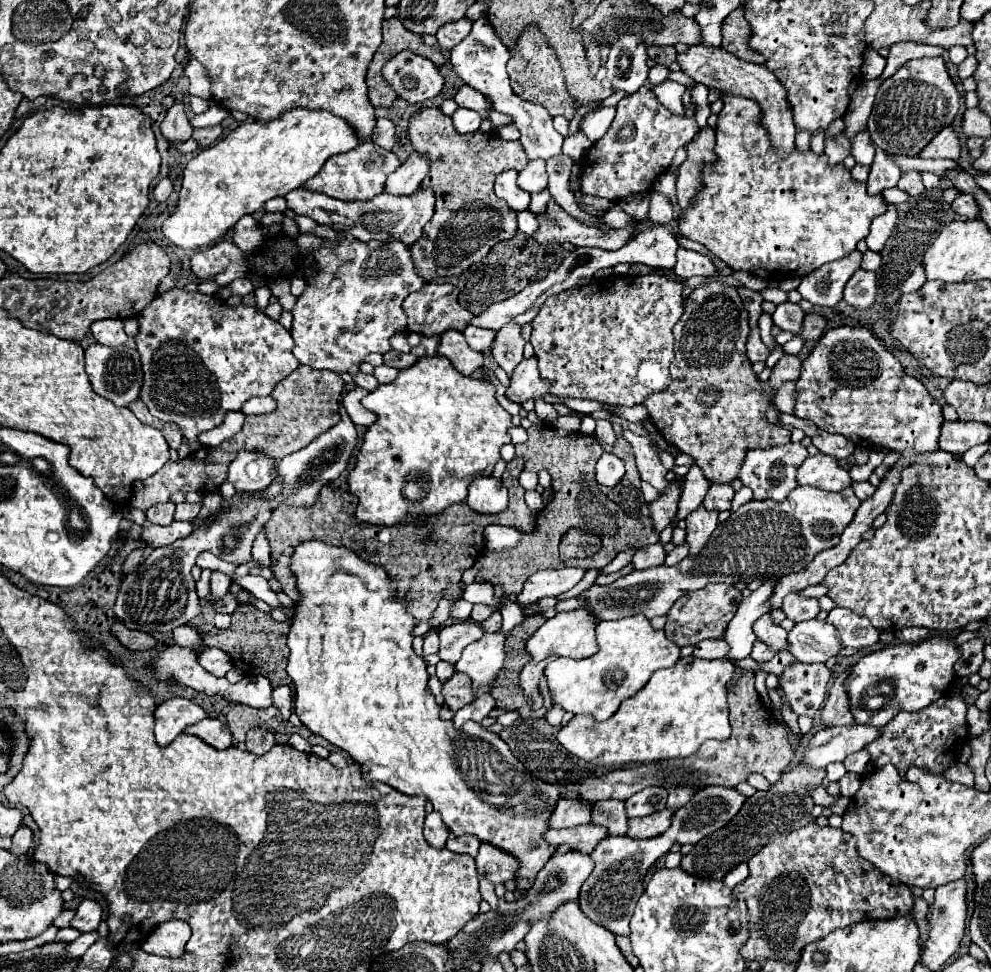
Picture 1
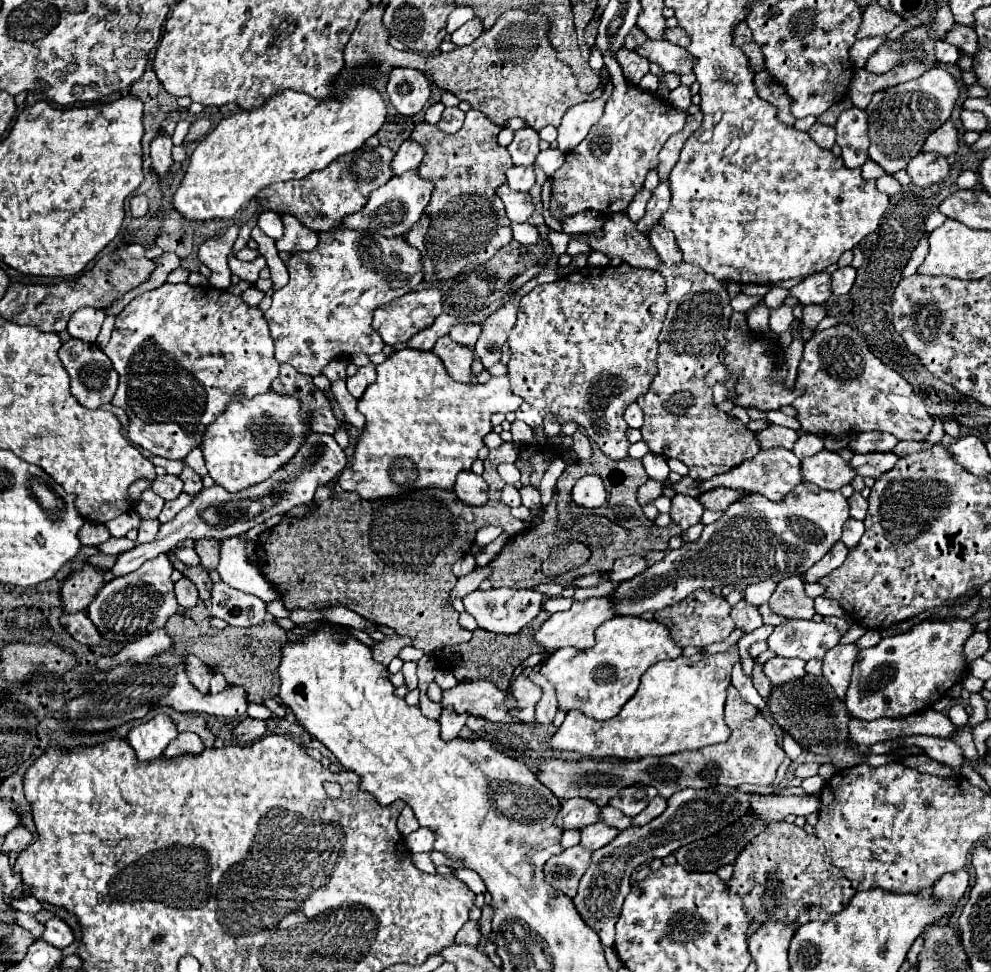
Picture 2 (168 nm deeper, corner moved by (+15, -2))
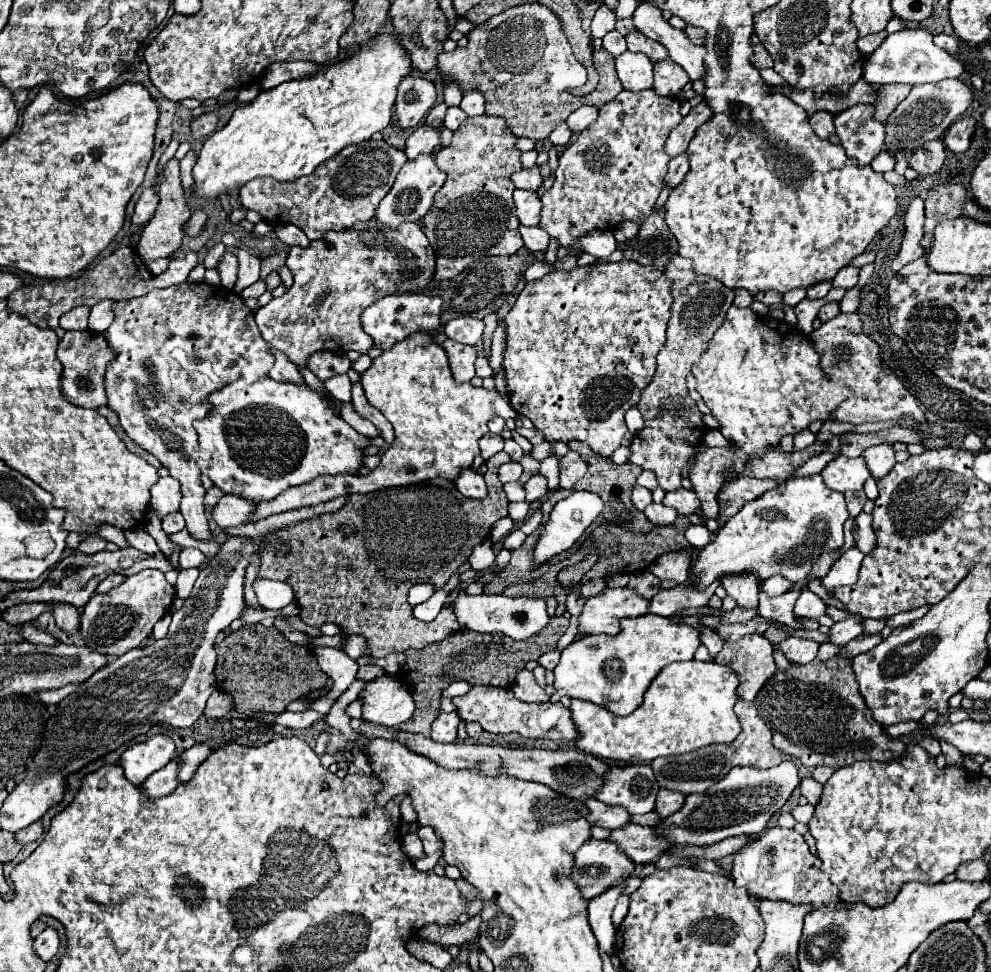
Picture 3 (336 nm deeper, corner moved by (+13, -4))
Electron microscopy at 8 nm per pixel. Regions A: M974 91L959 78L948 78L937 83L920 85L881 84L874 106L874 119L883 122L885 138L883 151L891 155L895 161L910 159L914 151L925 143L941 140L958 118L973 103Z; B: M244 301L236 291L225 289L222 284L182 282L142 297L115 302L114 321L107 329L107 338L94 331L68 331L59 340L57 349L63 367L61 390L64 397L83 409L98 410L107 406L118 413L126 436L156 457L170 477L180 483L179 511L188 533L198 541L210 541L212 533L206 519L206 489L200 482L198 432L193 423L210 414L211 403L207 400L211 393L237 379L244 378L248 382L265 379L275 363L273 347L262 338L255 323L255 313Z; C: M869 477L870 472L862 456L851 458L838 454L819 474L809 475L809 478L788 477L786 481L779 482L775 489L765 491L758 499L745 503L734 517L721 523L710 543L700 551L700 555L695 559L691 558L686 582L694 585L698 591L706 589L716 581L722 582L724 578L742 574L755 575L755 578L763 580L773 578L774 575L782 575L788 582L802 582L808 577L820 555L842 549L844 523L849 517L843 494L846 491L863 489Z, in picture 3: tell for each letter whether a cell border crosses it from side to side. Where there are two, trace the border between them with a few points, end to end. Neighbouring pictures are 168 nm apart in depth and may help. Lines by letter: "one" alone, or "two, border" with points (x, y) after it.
A: two, border (913, 86), (909, 93), (889, 113), (884, 122)
B: two, border (107, 338), (107, 345), (113, 354), (107, 363), (104, 374), (104, 392), (107, 405)
C: two, border (818, 474), (830, 488), (843, 493)

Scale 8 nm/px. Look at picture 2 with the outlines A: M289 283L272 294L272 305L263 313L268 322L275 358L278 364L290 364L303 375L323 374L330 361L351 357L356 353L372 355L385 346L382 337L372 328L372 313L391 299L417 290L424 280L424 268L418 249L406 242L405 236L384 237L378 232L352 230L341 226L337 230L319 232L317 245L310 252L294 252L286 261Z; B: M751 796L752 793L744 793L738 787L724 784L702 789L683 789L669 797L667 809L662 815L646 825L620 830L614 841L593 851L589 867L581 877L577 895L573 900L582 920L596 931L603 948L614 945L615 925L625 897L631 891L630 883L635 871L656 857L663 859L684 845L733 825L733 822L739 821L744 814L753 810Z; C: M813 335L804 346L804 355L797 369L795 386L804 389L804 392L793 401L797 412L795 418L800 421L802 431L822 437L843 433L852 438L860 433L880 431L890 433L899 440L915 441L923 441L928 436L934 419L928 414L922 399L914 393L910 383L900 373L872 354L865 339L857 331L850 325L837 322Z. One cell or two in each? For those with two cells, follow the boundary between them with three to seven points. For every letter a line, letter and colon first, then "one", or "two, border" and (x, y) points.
A: one
B: one
C: one

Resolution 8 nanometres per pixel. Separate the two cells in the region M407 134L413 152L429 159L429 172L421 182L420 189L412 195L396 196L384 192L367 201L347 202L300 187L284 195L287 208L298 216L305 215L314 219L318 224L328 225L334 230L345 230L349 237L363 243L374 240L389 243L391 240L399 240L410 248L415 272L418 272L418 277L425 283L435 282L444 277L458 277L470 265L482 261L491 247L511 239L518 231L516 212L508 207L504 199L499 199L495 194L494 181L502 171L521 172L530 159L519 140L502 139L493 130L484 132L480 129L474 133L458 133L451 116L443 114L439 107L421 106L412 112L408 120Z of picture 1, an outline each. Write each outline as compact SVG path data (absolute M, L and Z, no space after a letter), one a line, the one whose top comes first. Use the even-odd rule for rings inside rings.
M421 106L412 112L408 120L407 134L413 152L427 156L429 172L421 182L420 189L431 188L435 196L434 214L419 240L410 247L415 272L425 283L441 278L458 277L470 265L482 261L495 244L511 239L518 231L516 212L508 207L504 199L495 194L494 181L502 171L521 172L527 166L528 159L523 144L519 140L505 140L494 132L481 129L474 133L461 134L456 131L451 116L443 114L439 107Z
M300 187L284 195L284 198L287 202L287 208L298 216L305 215L314 219L316 223L328 225L334 230L345 230L352 239L363 243L374 240L389 243L391 240L399 240L407 248L420 239L423 227L426 227L433 217L436 201L431 188L418 189L412 195L396 196L384 192L367 201L347 202Z

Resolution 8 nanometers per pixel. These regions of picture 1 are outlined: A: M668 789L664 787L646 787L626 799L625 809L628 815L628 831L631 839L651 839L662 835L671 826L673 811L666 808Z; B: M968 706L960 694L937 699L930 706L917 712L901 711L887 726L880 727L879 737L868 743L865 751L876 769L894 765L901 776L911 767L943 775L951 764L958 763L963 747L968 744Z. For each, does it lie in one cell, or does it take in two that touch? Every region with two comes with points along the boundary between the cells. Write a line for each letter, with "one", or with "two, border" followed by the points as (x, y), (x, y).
A: two, border (665, 808), (653, 814), (628, 818)
B: one

